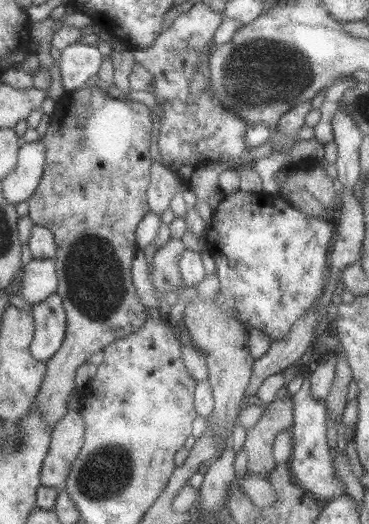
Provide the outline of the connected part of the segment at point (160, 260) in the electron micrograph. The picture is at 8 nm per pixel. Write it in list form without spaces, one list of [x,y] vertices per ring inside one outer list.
[[[171,239],[154,255],[153,281],[157,290],[166,295],[166,291],[176,291],[182,285],[180,260],[188,247],[182,239]]]

